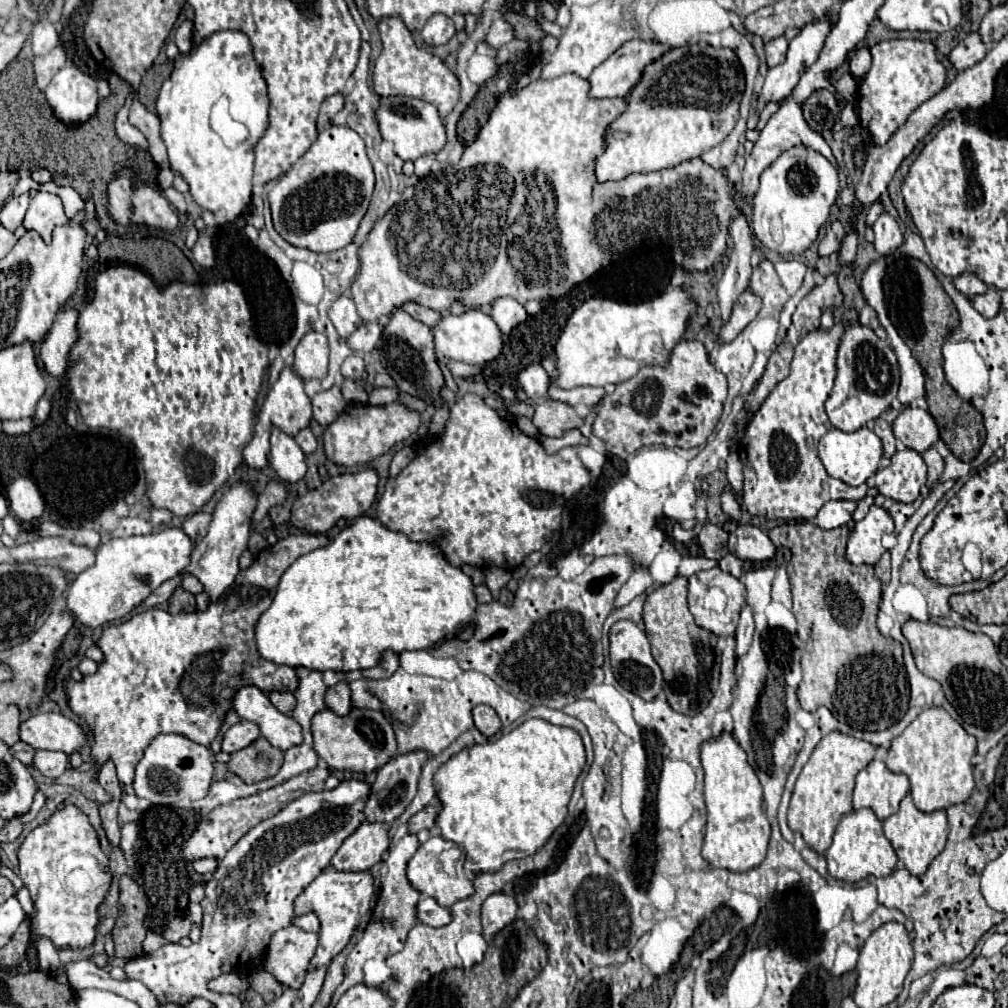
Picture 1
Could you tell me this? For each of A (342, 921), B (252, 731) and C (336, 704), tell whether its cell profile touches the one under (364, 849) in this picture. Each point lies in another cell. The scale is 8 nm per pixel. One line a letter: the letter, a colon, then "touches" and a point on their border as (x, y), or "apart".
A: touches (347, 870)
B: apart
C: apart

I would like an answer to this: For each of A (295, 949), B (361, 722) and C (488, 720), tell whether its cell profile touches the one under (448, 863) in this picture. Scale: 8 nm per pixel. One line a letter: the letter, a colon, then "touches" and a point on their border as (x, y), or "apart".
A: apart
B: apart
C: apart

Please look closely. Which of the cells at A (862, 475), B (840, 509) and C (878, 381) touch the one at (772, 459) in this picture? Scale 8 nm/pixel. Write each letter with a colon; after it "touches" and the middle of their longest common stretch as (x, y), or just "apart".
A: touches (825, 468)
B: touches (831, 500)
C: touches (835, 375)

